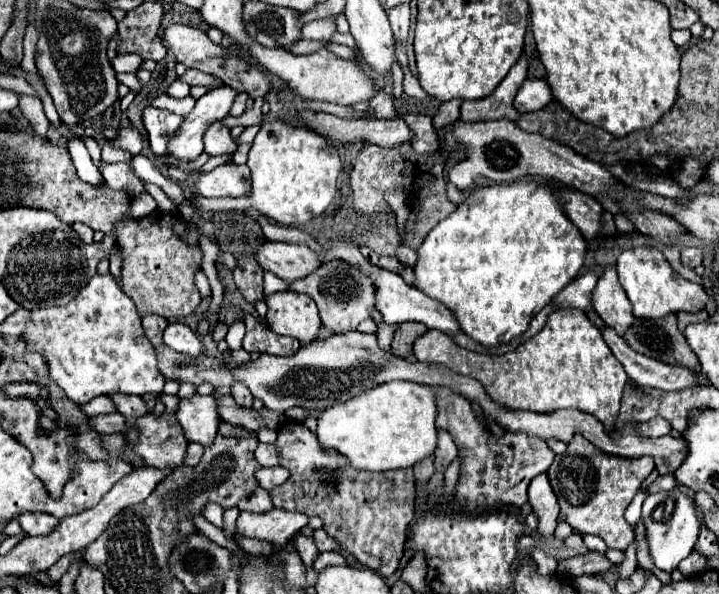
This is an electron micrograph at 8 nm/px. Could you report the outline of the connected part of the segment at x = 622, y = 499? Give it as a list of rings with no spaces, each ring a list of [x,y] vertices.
[[[574,435],[564,455],[556,455],[548,469],[550,485],[558,497],[558,521],[566,521],[576,533],[598,535],[610,549],[624,551],[634,541],[634,529],[624,519],[624,509],[640,489],[642,481],[652,473],[650,457],[614,457],[596,449],[582,435]]]

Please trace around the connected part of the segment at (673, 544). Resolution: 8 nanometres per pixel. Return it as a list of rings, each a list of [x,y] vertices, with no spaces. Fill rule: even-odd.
[[[678,489],[648,495],[644,505],[642,505],[642,521],[646,527],[646,539],[648,539],[652,563],[656,565],[656,569],[672,573],[678,567],[678,563],[692,553],[694,543],[696,543],[698,533],[700,533],[700,519],[696,517],[692,499],[682,495]],[[656,509],[662,511],[662,517],[658,521],[654,517]]]

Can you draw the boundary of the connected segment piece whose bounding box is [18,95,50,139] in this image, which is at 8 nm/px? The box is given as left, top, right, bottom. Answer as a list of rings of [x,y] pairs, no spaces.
[[[18,95],[20,97],[20,103],[18,107],[22,109],[24,117],[30,121],[30,125],[34,127],[34,133],[40,137],[40,139],[46,139],[46,131],[50,127],[46,115],[44,115],[44,109],[42,109],[42,101],[36,99],[36,97],[30,97],[30,95]]]

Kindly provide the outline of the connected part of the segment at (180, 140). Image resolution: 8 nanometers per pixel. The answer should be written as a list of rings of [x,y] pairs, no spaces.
[[[222,85],[200,97],[196,101],[196,107],[184,117],[180,131],[176,131],[174,139],[170,139],[168,157],[174,157],[178,161],[194,161],[204,151],[202,135],[206,127],[230,113],[236,95],[238,91]]]

